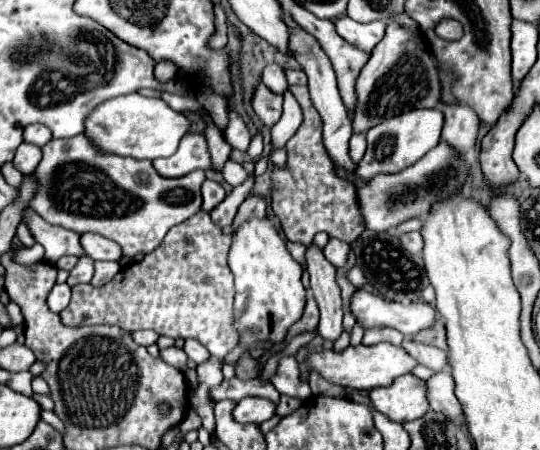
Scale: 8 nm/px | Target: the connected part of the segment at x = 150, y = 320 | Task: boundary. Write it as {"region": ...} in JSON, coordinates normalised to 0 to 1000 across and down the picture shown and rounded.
{"region":[[[370,467],[344,493],[315,507],[285,560],[244,591],[230,591],[200,631],[185,640],[141,631],[130,676],[111,693],[115,716],[126,724],[215,720],[237,738],[285,733],[296,747],[363,751],[374,760],[393,796],[363,818],[370,858],[359,862],[352,898],[370,920],[374,947],[389,964],[396,960],[396,893],[385,884],[385,871],[411,849],[415,791],[444,760],[433,733],[430,689],[433,618],[419,582],[426,538],[430,524],[415,524],[411,511],[393,498],[389,476]]]}

